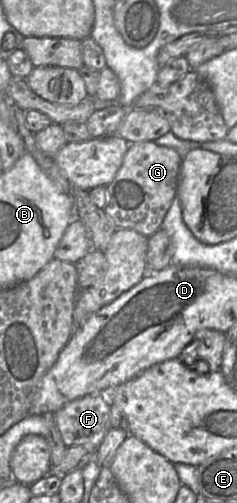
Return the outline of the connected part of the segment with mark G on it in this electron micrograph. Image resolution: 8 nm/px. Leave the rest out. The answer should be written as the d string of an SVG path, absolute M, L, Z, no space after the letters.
M154 141L129 144L120 169L113 181L106 187L107 202L103 210L117 229L134 230L149 238L161 228L162 222L177 194L182 159L173 148L156 145Z

